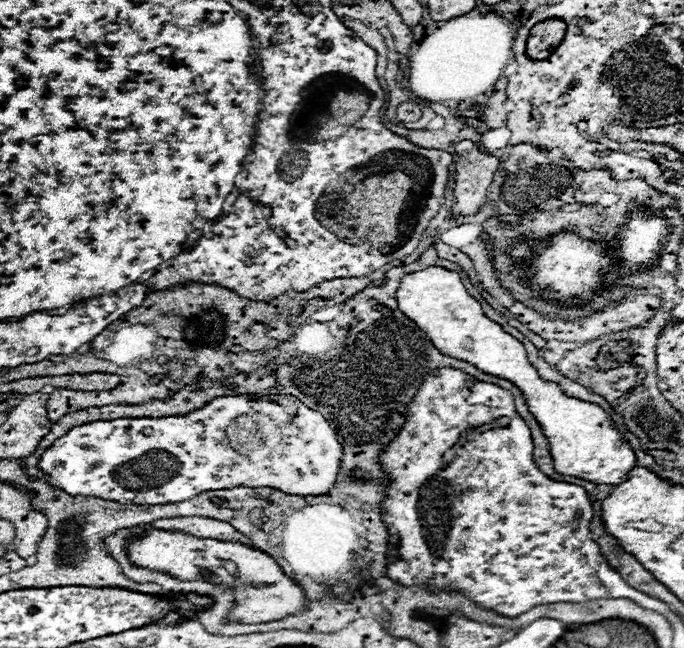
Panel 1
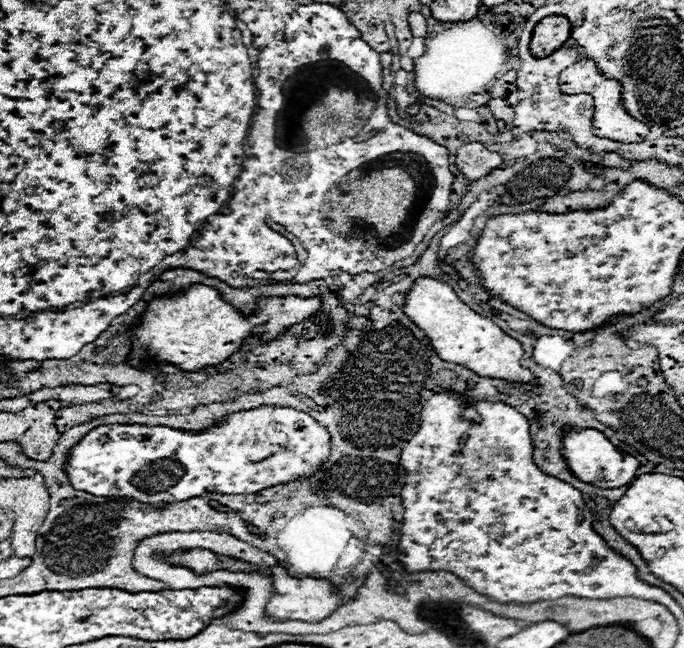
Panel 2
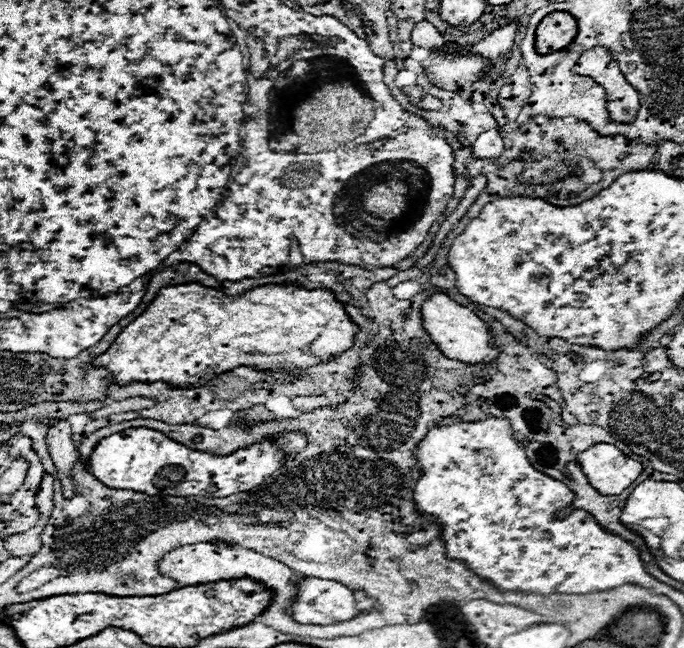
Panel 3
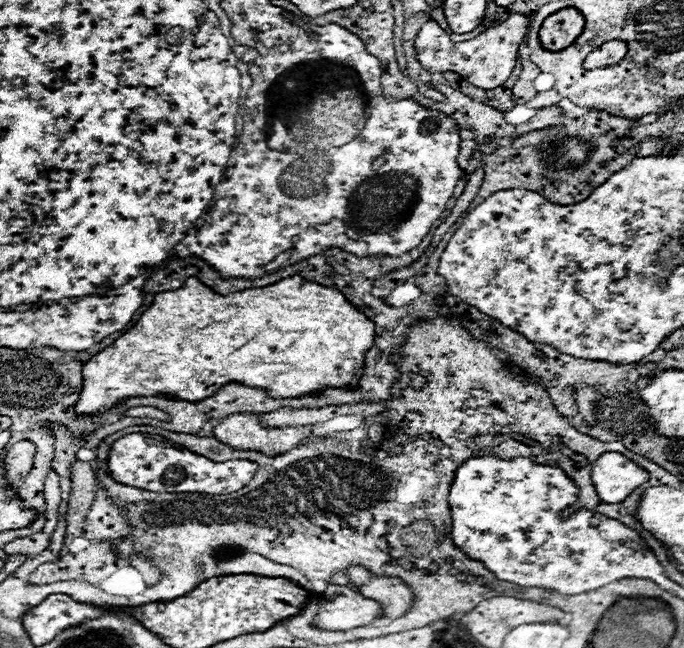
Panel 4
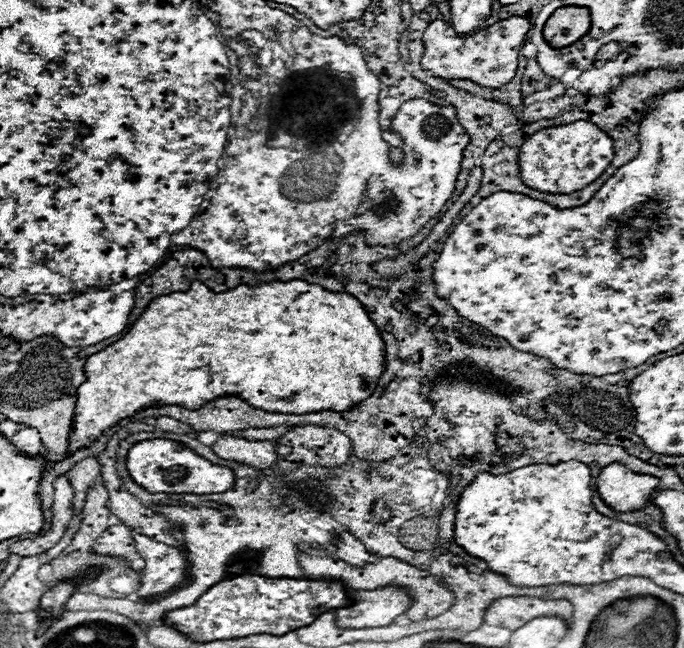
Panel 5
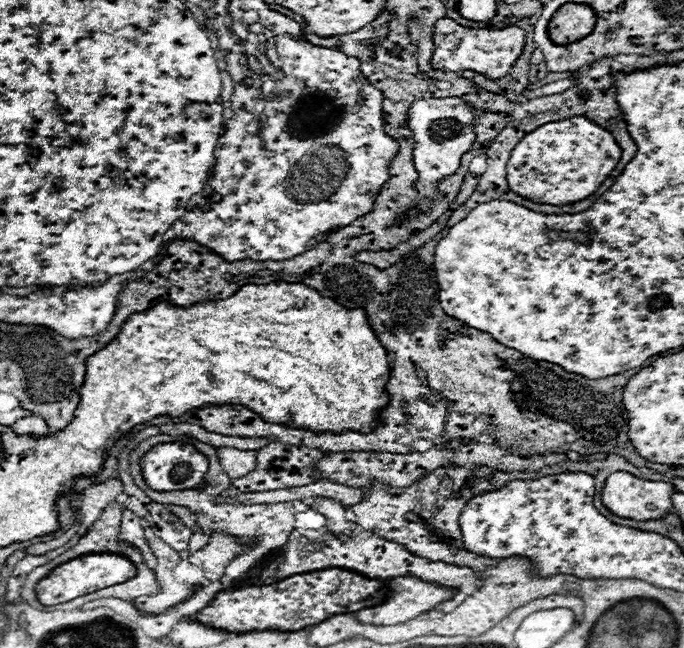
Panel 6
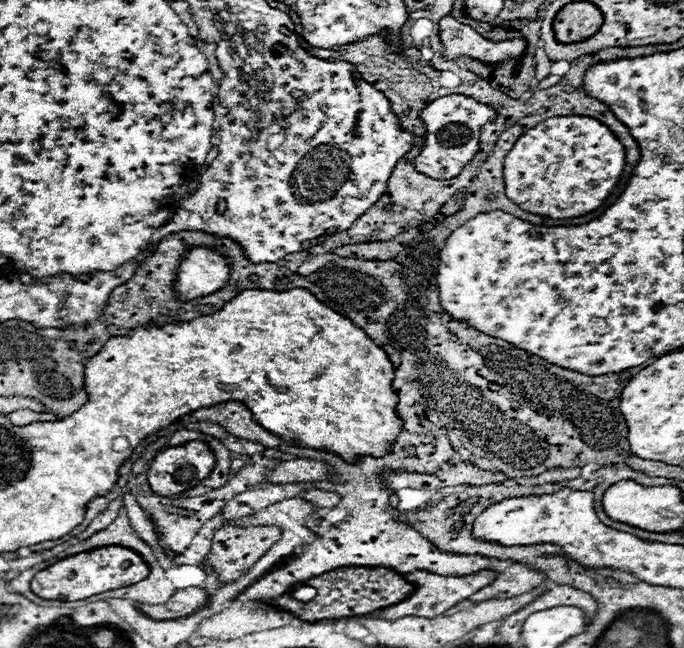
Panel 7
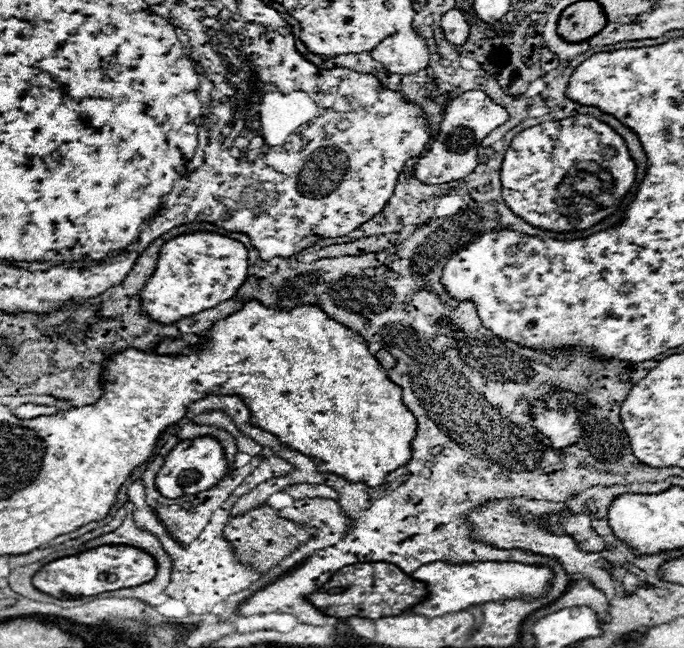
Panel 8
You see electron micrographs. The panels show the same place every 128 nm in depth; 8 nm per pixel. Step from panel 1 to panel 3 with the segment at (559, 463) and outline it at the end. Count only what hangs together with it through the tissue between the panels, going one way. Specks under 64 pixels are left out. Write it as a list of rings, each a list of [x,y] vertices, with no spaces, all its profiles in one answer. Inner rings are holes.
[[[446,294],[430,296],[430,300],[426,300],[426,304],[422,306],[422,316],[426,318],[426,328],[430,330],[430,336],[442,346],[442,352],[448,358],[458,358],[466,364],[478,364],[498,356],[498,350],[494,350],[488,340],[488,326],[474,312],[470,312],[470,308],[460,306]],[[596,444],[578,456],[588,482],[602,496],[622,494],[644,470],[644,466],[624,456],[612,444]]]

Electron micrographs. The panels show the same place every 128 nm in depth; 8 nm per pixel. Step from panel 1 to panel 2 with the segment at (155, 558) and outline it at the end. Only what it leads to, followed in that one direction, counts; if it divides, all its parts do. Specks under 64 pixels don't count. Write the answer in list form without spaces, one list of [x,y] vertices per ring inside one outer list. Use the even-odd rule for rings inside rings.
[[[192,550],[192,552],[178,552],[170,558],[170,562],[178,562],[184,566],[190,566],[192,570],[198,570],[198,574],[206,570],[216,570],[218,566],[226,566],[226,570],[250,570],[248,564],[242,564],[232,558],[218,558],[216,554],[210,554],[208,550]],[[276,566],[272,570],[274,574],[274,596],[270,598],[266,606],[266,616],[274,620],[304,620],[304,622],[320,622],[328,618],[340,604],[342,596],[334,588],[330,580],[318,580],[318,578],[292,578],[282,566]]]

